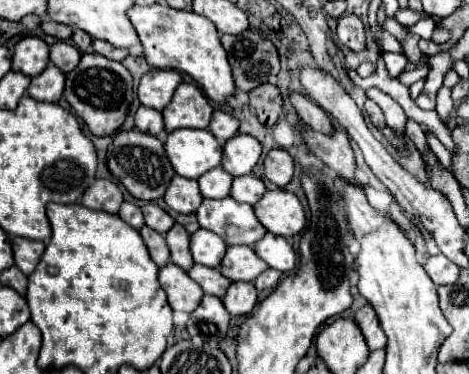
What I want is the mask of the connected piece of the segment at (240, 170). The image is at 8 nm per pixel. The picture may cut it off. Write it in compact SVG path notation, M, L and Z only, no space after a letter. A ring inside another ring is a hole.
M237 134L223 144L221 166L231 176L245 176L251 174L259 158L261 158L259 140L247 134Z

